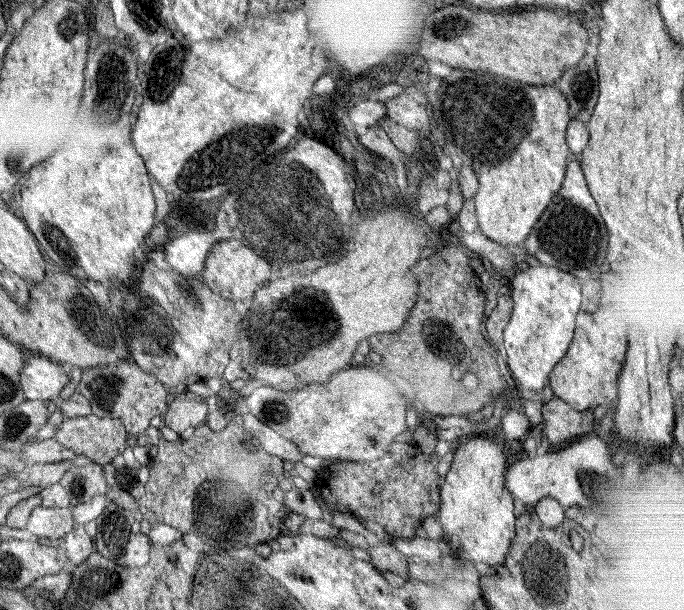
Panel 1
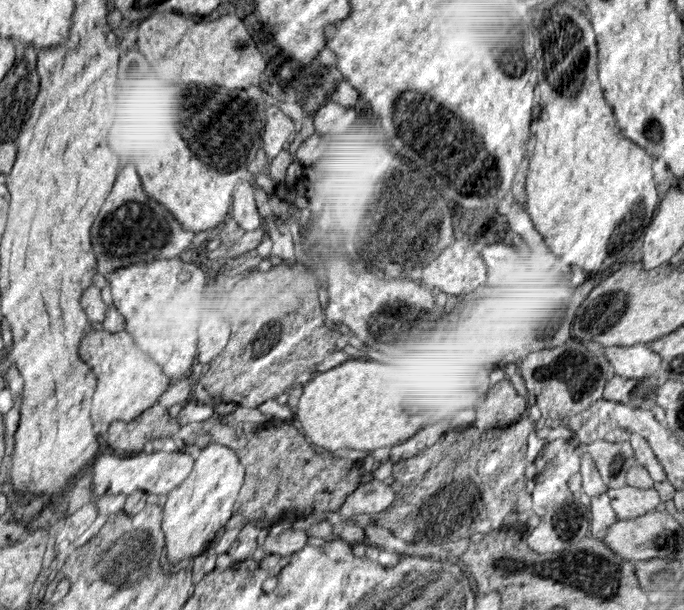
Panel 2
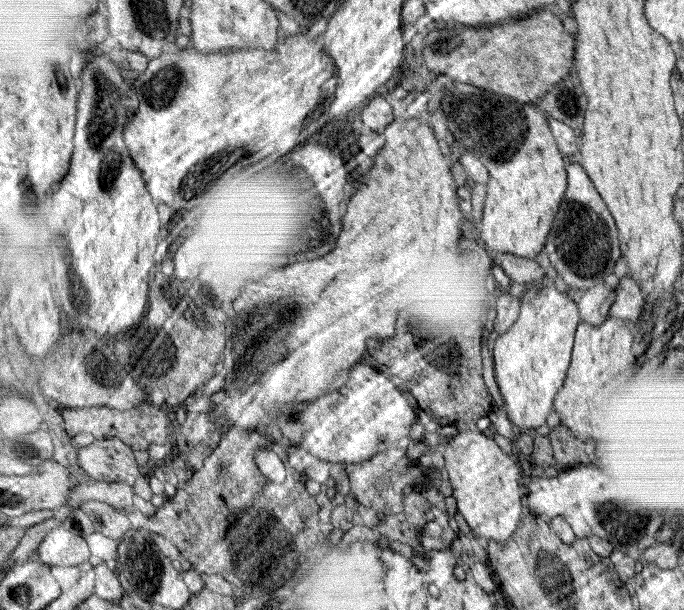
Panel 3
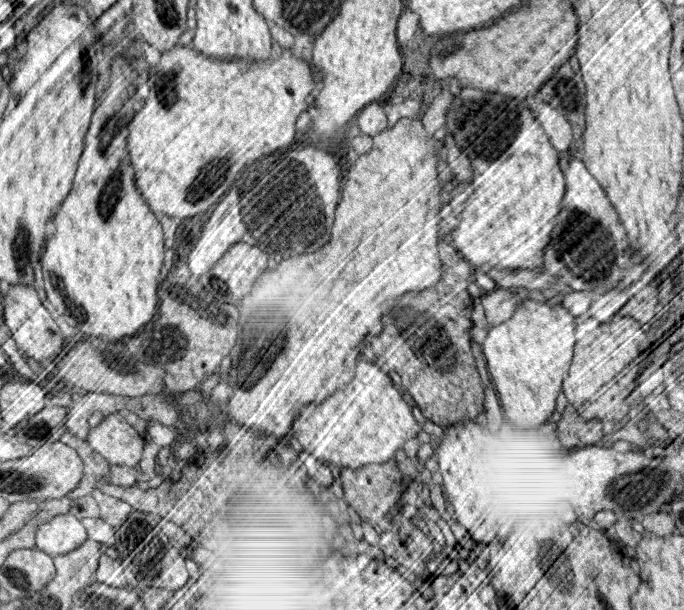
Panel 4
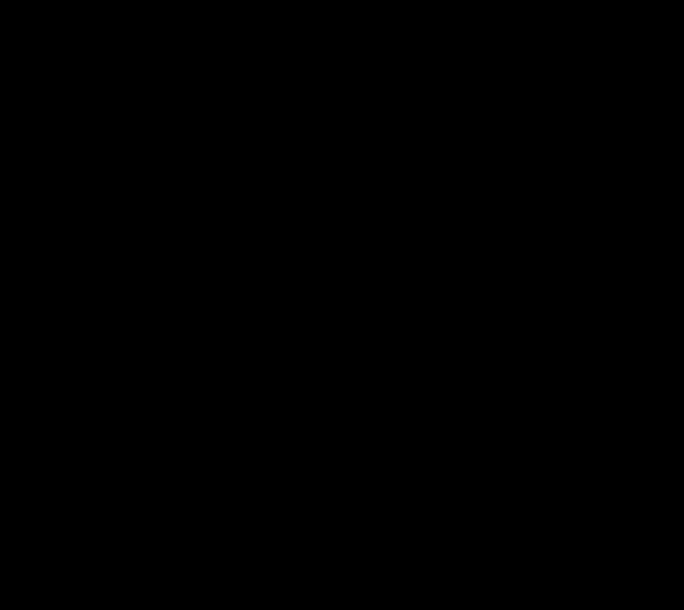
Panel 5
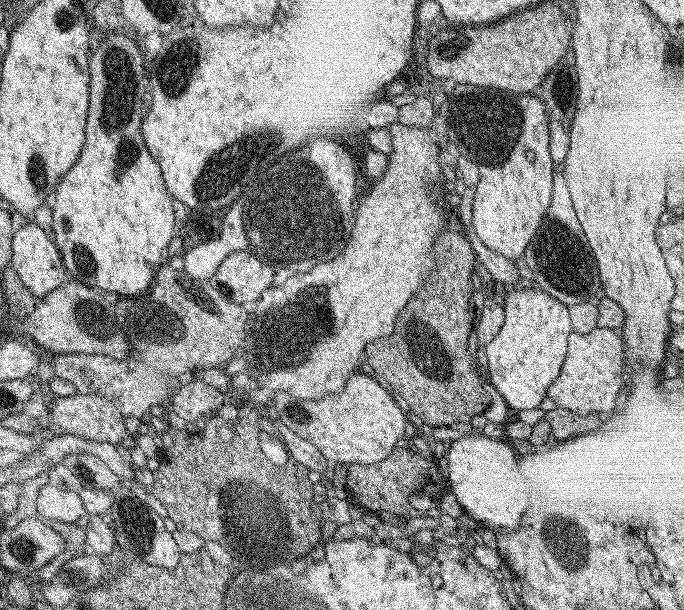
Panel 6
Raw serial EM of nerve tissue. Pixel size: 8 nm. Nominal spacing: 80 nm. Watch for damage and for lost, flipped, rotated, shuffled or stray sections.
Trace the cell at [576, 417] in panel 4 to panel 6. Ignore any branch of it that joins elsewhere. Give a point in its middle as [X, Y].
[566, 424]

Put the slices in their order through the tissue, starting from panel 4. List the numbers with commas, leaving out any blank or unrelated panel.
4, 3, 6, 1, 2

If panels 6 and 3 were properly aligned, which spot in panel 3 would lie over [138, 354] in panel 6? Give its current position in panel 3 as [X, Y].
[135, 392]

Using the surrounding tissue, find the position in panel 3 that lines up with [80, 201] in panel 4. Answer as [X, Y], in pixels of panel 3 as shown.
[83, 182]

